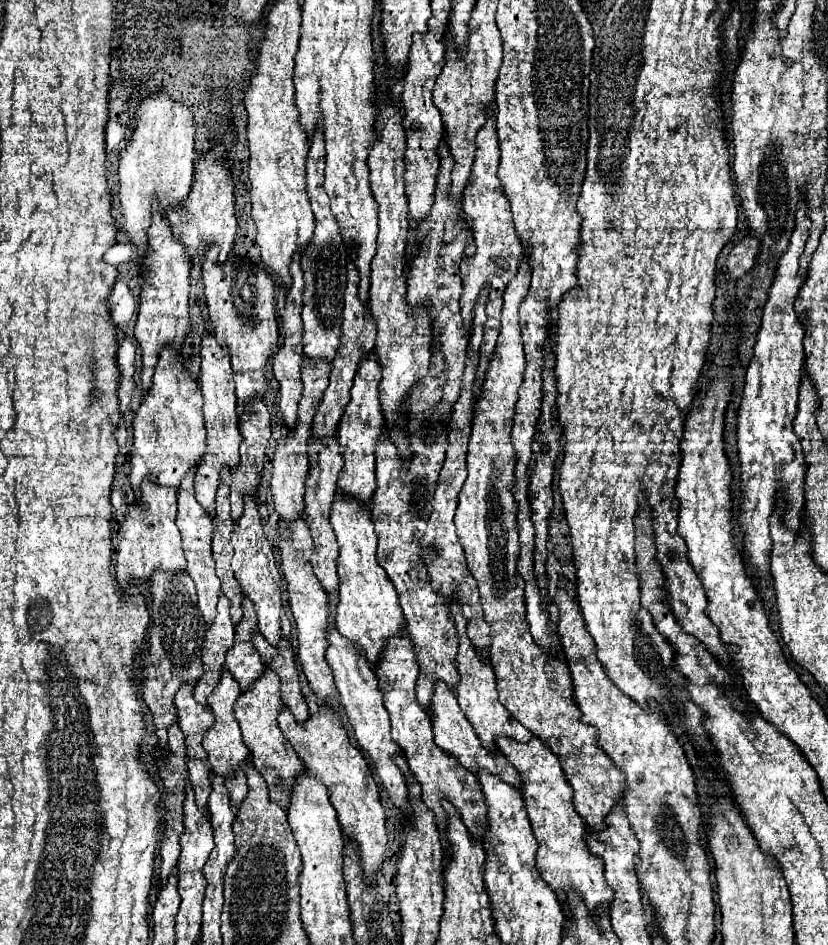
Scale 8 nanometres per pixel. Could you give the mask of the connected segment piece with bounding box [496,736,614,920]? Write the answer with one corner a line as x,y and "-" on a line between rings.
498,736
496,746
500,746
500,752
516,766
516,770
522,776
522,782
524,782
522,794
526,802
526,812
528,812
534,836
538,840
536,868
540,868
542,878
556,892
570,920
572,920
572,914
570,914
570,906
566,900
568,896
566,888
582,896
592,918
600,918
600,910
610,910
614,892
604,880
604,862
596,854
592,854
588,848
586,826
584,826
584,820
574,812
572,788
564,776
558,756
552,750
548,750
546,744
538,738
532,738
530,742
522,744
512,738

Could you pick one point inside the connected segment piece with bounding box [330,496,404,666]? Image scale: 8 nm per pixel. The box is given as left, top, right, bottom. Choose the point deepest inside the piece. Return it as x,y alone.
368,613

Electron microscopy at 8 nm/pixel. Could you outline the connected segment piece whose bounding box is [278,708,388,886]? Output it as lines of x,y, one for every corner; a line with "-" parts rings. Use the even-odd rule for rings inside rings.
282,708
278,716
278,726
284,738
288,738
296,754
306,764
308,772
326,786
330,802
338,812
338,822
342,826
346,840
354,842
358,848
364,880
368,886
372,886
384,868
388,850
388,828
386,828
384,806
380,802
380,792
370,774
364,754
350,744
346,730
342,728
338,716
330,708
310,716
306,724
298,724
292,712

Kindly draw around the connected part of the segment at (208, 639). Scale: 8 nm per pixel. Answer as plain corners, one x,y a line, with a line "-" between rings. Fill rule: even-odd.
222,594
218,600
218,614
214,618
214,624
208,628
202,644
202,662
204,662
204,674
200,676
194,698
198,704
204,704
210,710
208,696
220,682
222,670
224,670
224,656
234,644
234,626
230,620
230,600

